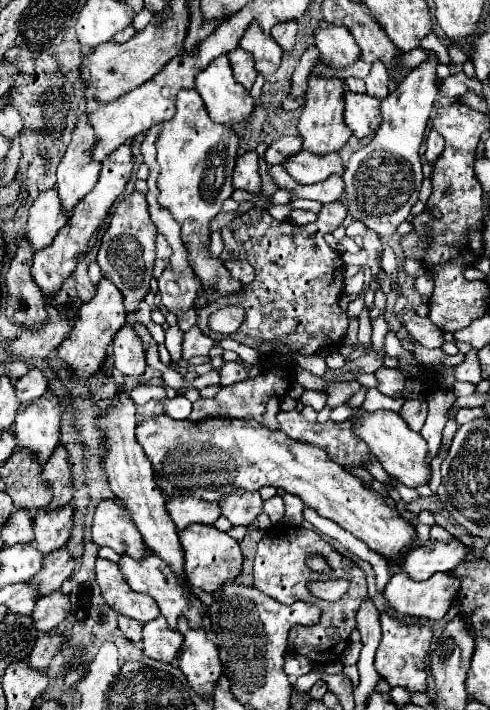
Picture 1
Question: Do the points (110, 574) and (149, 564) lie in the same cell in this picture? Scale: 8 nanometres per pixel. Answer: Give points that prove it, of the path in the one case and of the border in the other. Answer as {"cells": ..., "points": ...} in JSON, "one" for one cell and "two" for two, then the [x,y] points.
{"cells":"two","points":[[118,564],[124,579],[134,591],[145,593],[156,601],[160,608],[161,616]]}

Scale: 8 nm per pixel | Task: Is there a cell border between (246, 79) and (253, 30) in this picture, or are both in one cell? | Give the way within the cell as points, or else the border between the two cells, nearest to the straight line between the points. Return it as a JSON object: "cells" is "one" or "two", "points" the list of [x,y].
{"cells":"two","points":[[239,46],[242,47],[242,49],[248,51],[248,53],[252,53],[253,60],[255,60],[255,66],[259,74]]}

